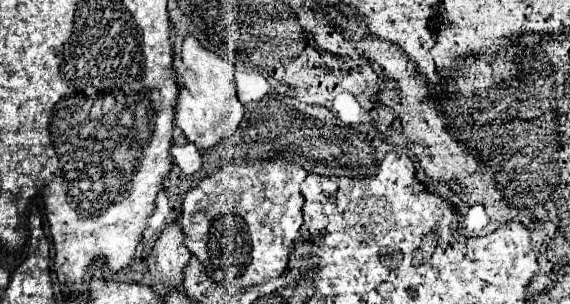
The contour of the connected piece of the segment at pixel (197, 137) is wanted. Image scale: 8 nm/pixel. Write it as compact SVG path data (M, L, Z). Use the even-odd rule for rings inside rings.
M188 35L182 45L182 67L176 69L176 81L180 85L180 97L176 103L176 125L184 131L186 139L192 141L200 151L210 151L214 149L224 137L230 137L238 127L244 117L242 103L236 95L236 85L234 85L234 67L230 61L224 61L212 51L202 49L202 45Z

